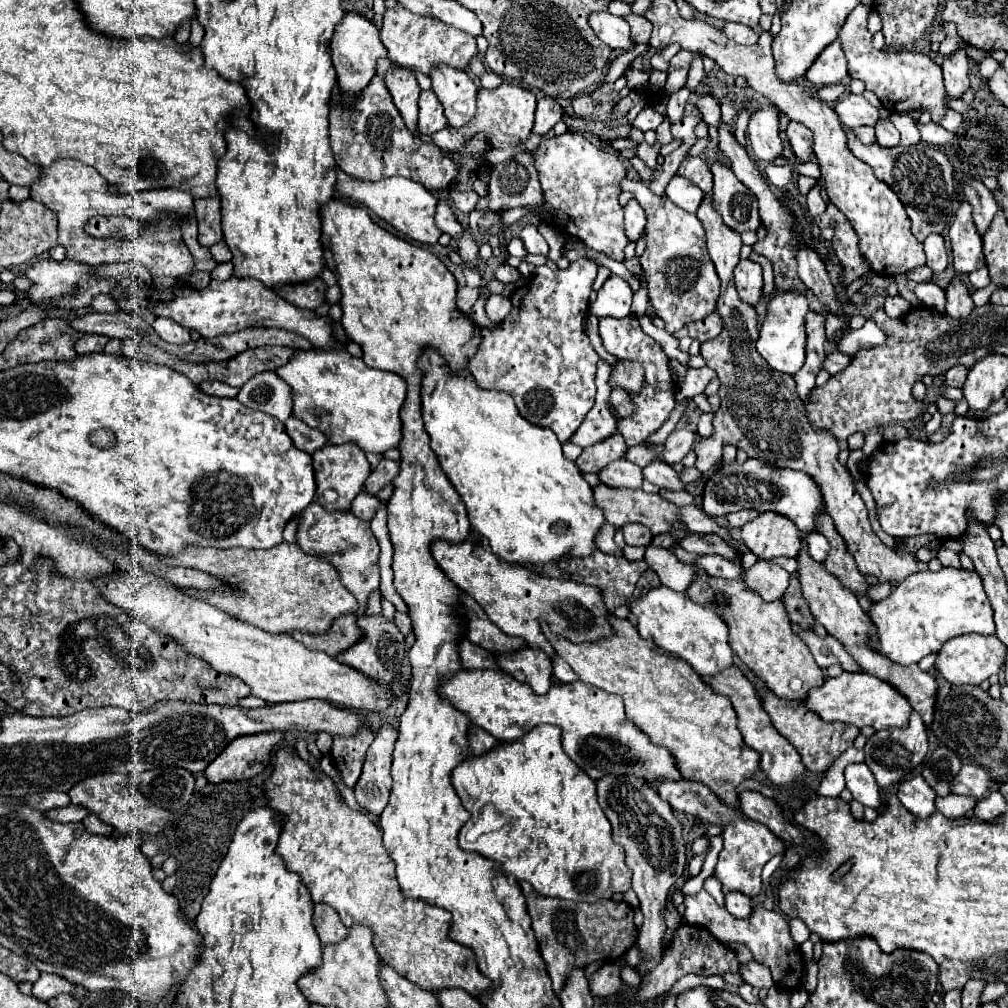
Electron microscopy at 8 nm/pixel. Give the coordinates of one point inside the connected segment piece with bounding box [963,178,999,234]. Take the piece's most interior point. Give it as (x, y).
(984, 206)

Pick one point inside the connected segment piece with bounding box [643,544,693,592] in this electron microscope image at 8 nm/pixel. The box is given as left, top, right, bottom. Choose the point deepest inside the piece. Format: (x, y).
(674, 574)

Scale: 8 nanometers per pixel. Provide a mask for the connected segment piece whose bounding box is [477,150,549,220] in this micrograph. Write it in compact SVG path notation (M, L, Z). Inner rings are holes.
M529 150L513 156L507 162L495 164L491 168L491 178L489 178L489 196L479 198L479 202L477 202L477 210L489 208L491 212L503 212L513 206L533 206L533 212L537 218L549 220L545 206L541 206L541 184L537 182L537 174L533 170L533 156Z

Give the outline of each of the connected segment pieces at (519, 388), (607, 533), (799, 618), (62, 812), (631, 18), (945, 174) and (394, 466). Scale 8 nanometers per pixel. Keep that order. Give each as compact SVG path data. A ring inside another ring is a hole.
M581 258L581 260L571 262L571 266L569 266L567 270L551 270L549 266L537 266L537 268L539 268L539 278L533 278L533 280L531 280L531 286L529 286L529 284L527 284L527 286L521 286L519 290L515 290L515 292L511 294L511 304L513 304L513 308L511 308L509 316L507 316L503 322L495 324L491 330L489 330L489 328L481 328L481 344L479 344L475 356L469 358L467 370L473 374L475 382L477 382L481 388L493 388L493 390L503 390L503 392L511 394L511 398L515 400L515 406L517 406L517 410L519 410L519 414L521 414L523 418L527 418L527 420L529 420L531 424L535 424L535 426L551 428L551 430L555 432L555 436L559 438L559 442L567 442L569 436L573 436L573 432L581 426L581 422L585 420L587 412L593 408L593 402L595 402L595 372L597 372L599 356L597 356L597 352L593 350L593 346L591 346L591 342L589 342L589 338L587 338L587 334L585 334L585 316L587 316L587 310L589 310L591 286L593 286L593 280L595 280L595 276L597 276L597 264L595 264L593 260Z
M603 524L599 528L599 532L595 534L595 548L601 550L601 552L611 552L611 554L623 556L621 550L613 542L613 526L609 526L609 524Z
M797 574L791 576L791 582L789 582L789 588L785 592L785 608L789 612L789 618L799 624L801 628L805 630L811 630L811 622L813 622L813 616L809 614L809 608L807 608L807 602L805 598L801 596L799 592L799 580L797 580Z
M75 804L45 812L45 816L49 816L49 820L59 820L59 822L81 822L87 814L89 814L89 810L85 810L83 806L75 806Z
M629 14L629 16L625 16L625 20L631 26L631 40L635 44L647 44L649 42L649 34L651 34L649 20L643 18L643 16L637 16L637 14Z
M843 126L843 130L847 134L847 148L851 150L851 154L855 154L865 164L869 164L875 176L883 180L887 186L891 186L891 190L899 196L901 204L905 206L911 218L911 232L919 242L923 242L929 234L941 234L949 226L955 212L953 168L947 156L939 148L927 142L919 142L915 146L895 146L895 148L881 148L877 144L865 146L857 140L851 128Z
M383 458L379 462L379 466L369 474L369 478L365 482L365 490L369 494L377 494L385 484L389 484L397 476L397 472L399 472L399 462Z

